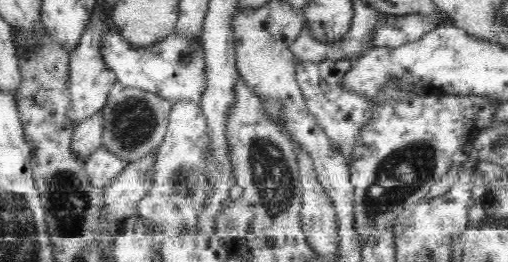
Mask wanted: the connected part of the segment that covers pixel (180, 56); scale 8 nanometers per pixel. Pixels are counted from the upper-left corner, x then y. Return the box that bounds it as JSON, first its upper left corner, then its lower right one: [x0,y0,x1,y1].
[100,28,206,101]

